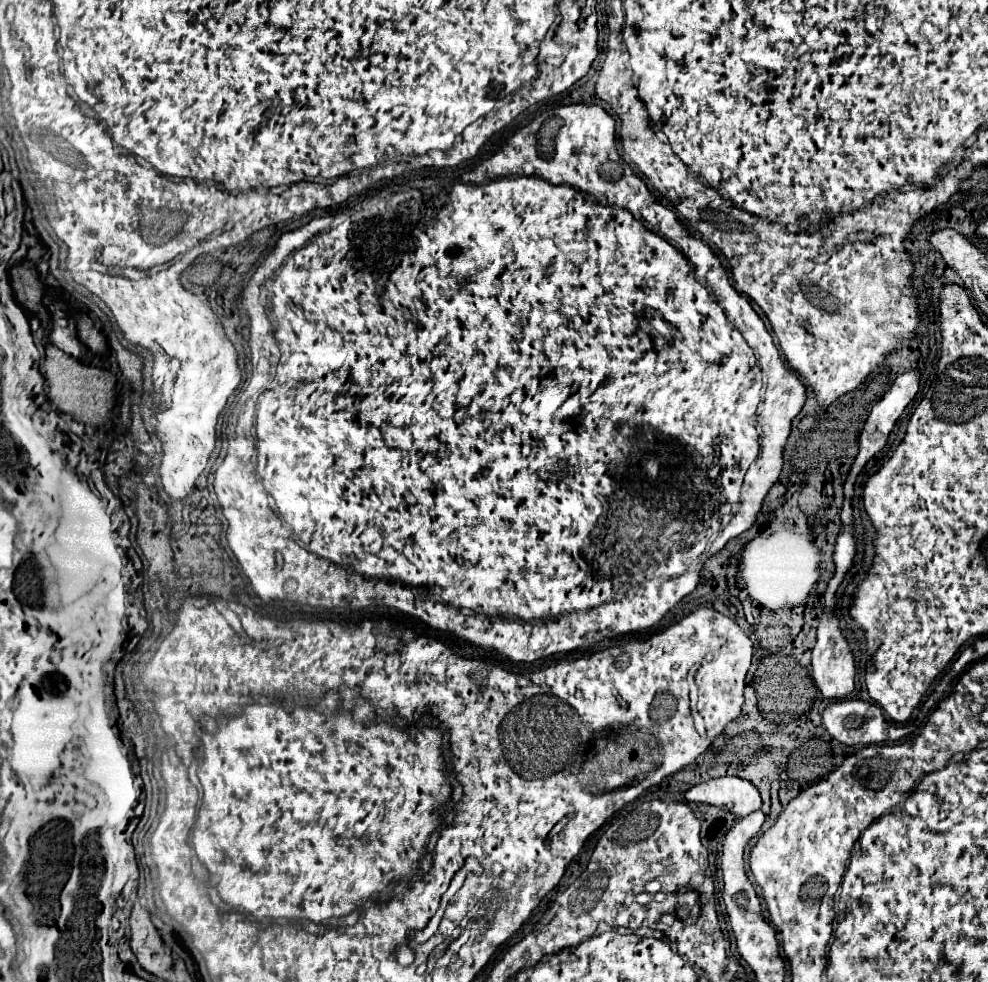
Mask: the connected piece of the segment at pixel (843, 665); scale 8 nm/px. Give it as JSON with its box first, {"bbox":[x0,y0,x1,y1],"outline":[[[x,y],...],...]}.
{"bbox":[810,619,854,701],"outline":[[[822,619],[818,625],[818,641],[812,649],[812,665],[810,665],[810,675],[820,689],[822,697],[828,701],[842,701],[848,697],[854,689],[854,657],[850,653],[850,647],[846,639],[842,637],[842,631],[838,627],[838,619]]]}

